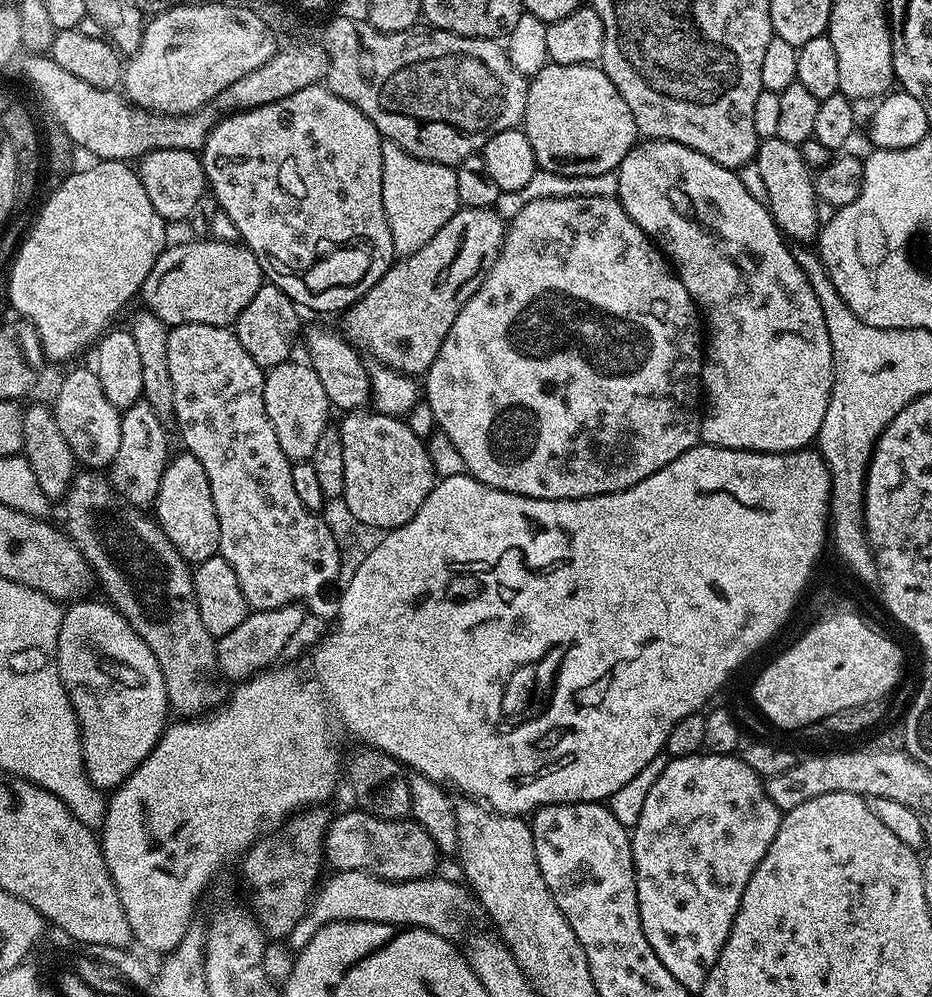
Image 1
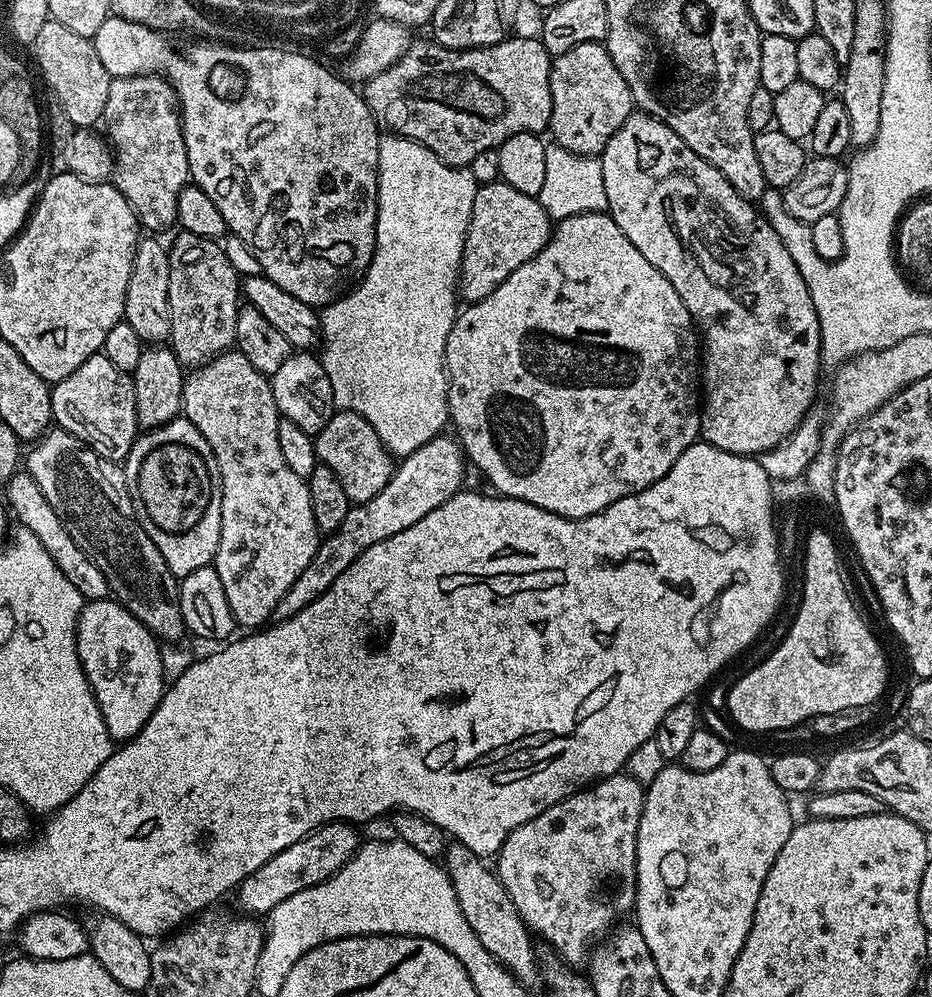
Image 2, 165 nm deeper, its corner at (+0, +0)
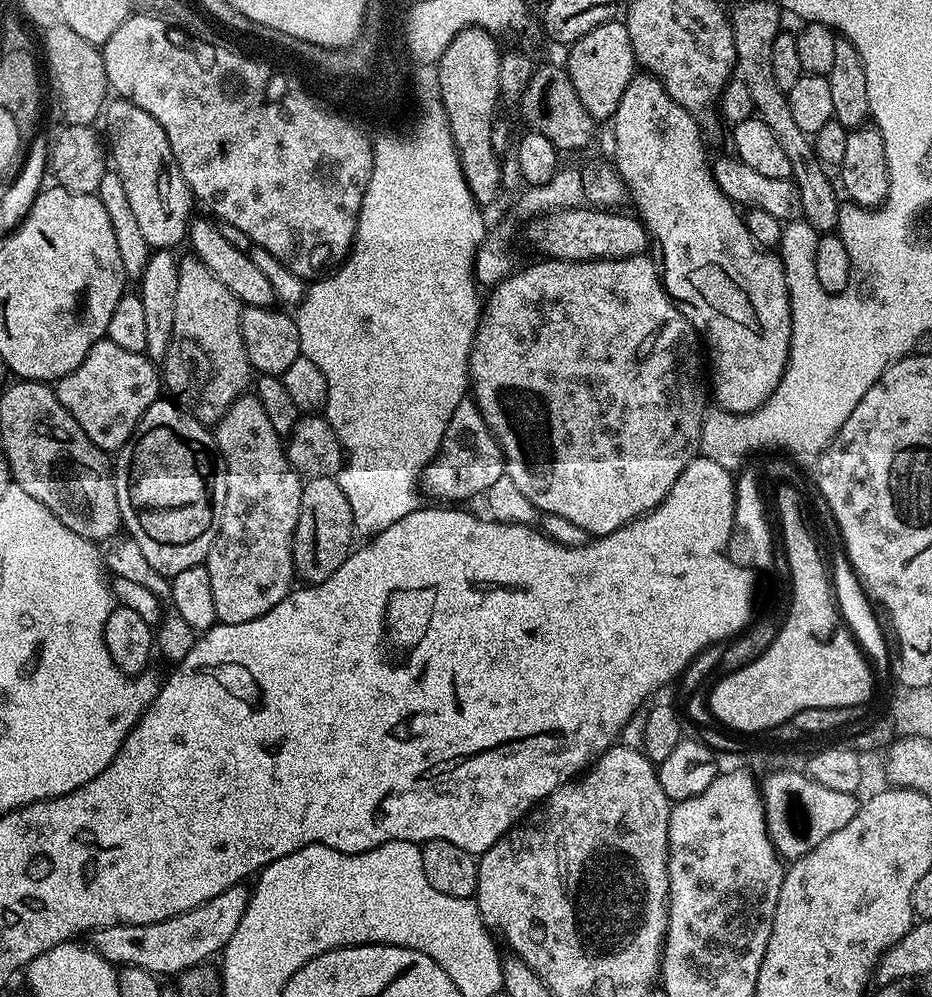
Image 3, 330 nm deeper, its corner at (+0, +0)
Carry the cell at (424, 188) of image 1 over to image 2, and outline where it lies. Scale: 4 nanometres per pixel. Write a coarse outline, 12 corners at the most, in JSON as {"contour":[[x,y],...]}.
{"contour":[[381,135],[376,245],[323,305],[337,409],[441,435],[477,187]]}

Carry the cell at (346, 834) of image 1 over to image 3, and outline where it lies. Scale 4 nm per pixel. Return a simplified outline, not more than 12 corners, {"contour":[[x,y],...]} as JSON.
{"contour":[[241,882],[162,922],[115,924],[90,947],[175,977],[223,953],[246,914]]}

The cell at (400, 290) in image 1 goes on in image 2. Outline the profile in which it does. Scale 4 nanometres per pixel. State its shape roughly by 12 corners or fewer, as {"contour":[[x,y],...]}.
{"contour":[[476,189],[460,263],[486,298],[546,246],[554,221],[530,194]]}

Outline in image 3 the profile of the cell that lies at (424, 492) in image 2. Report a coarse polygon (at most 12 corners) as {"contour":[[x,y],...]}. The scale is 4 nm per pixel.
{"contour":[[475,399],[458,402],[419,487],[436,502],[483,497],[504,455]]}

